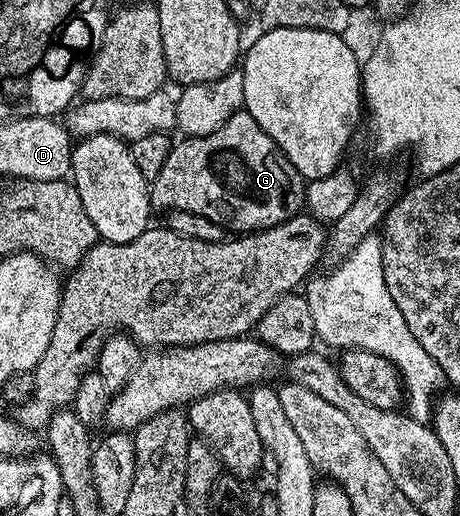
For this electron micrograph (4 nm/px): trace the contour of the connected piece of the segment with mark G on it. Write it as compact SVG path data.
M240 110L229 118L213 134L183 138L172 147L169 158L165 158L165 166L161 166L161 174L150 181L151 207L159 210L176 212L192 212L201 214L213 222L223 225L224 229L235 234L258 232L260 228L272 228L285 222L291 216L300 215L305 204L305 181L303 176L285 158L281 146L253 122L246 110Z

